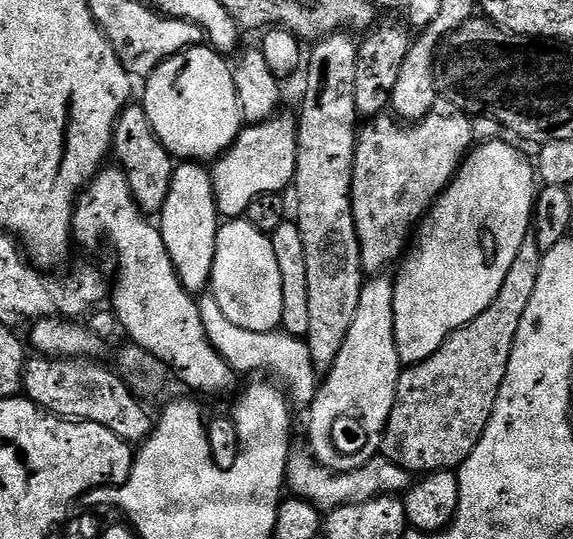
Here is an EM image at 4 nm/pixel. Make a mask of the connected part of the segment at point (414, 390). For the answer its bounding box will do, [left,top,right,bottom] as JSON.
[382,236,543,476]

